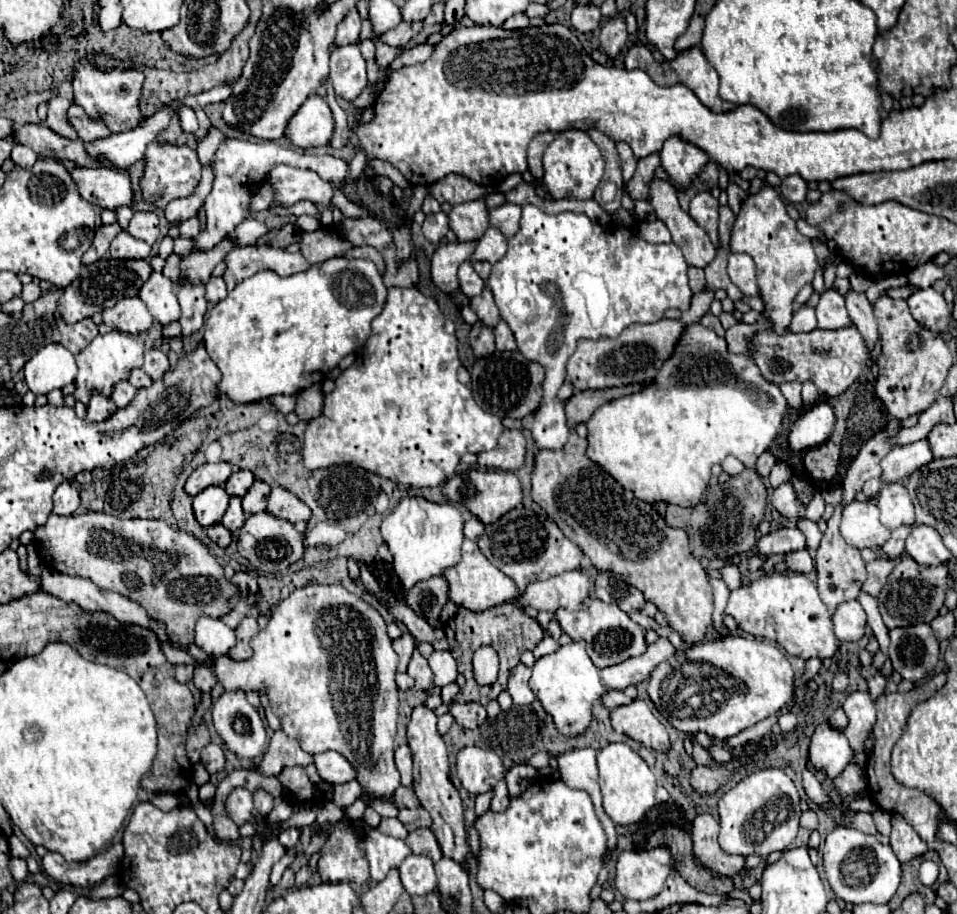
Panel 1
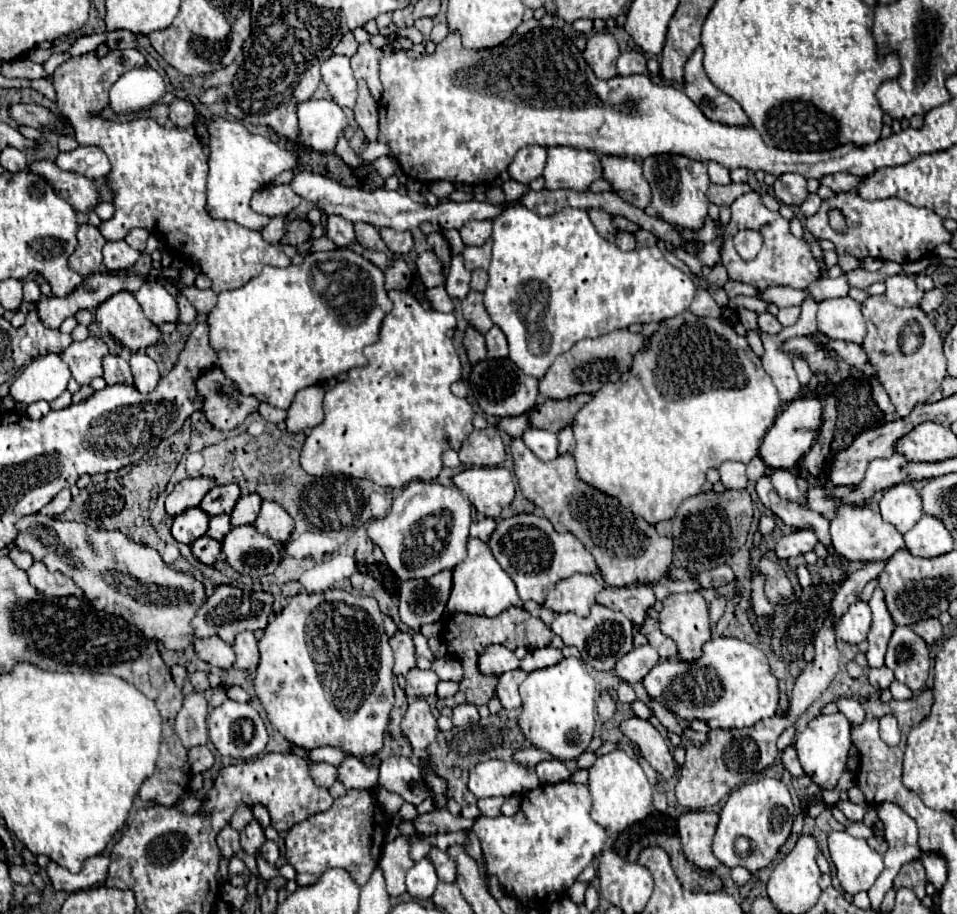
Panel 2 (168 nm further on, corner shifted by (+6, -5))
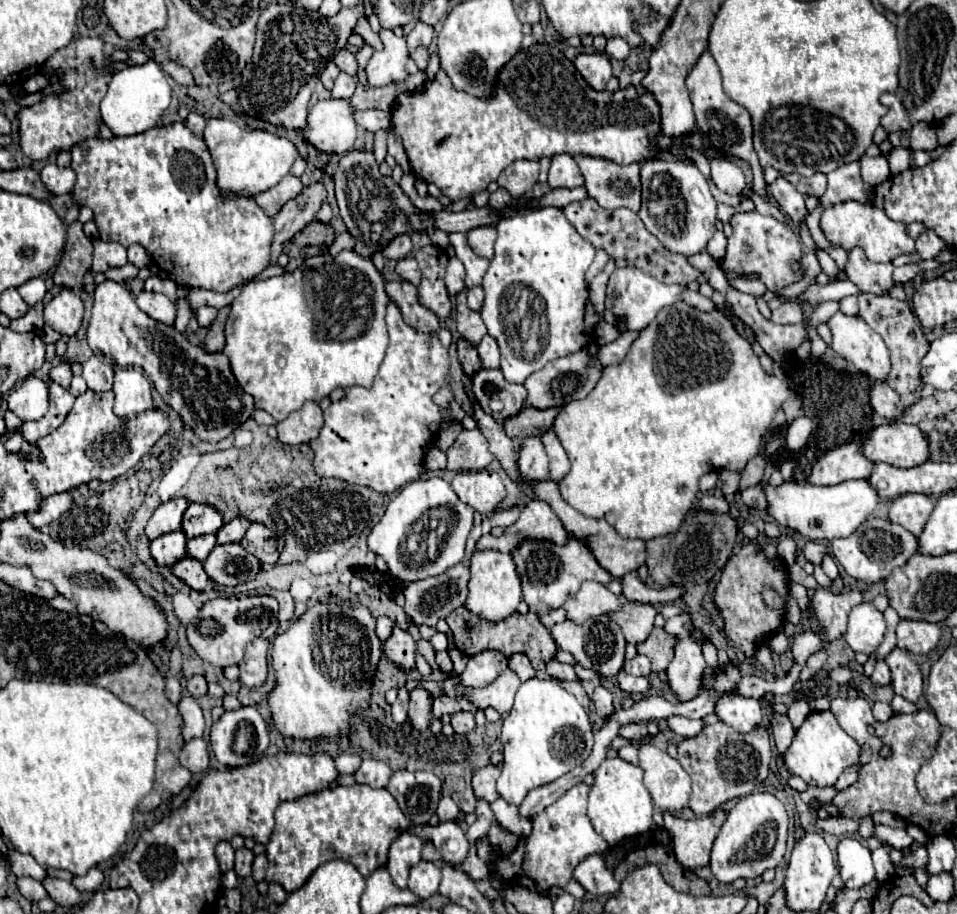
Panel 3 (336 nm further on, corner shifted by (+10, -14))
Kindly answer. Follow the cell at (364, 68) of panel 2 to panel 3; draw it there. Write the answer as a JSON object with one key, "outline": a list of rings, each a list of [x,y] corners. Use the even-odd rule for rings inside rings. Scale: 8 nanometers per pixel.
{"outline":[[[340,73],[340,75],[336,77],[334,87],[330,89],[330,93],[332,93],[334,99],[350,99],[352,93],[354,93],[354,89],[356,89],[354,77],[350,77],[350,75],[346,75],[346,73]]]}

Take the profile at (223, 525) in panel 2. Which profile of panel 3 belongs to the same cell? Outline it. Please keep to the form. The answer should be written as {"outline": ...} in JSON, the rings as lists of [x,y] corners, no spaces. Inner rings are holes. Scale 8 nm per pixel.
{"outline":[[[200,535],[196,539],[188,539],[186,555],[204,563],[204,559],[208,557],[208,553],[212,551],[214,545],[216,545],[216,537],[214,535]]]}

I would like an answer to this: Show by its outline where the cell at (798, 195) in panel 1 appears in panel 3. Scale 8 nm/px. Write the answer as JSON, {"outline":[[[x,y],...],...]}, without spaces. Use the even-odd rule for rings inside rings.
{"outline":[[[778,177],[772,185],[770,185],[770,193],[772,197],[778,201],[780,209],[792,219],[794,225],[800,225],[806,217],[806,205],[804,205],[804,195],[800,195],[796,191],[796,187],[792,187],[784,177]]]}

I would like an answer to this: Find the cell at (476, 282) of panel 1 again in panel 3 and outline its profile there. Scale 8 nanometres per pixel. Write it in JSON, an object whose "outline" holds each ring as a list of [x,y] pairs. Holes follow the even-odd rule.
{"outline":[[[450,257],[448,269],[446,269],[446,287],[448,293],[454,297],[464,289],[464,265],[458,257]]]}

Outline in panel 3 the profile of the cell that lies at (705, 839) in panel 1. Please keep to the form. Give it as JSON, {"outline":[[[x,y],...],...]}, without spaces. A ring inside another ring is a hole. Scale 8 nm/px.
{"outline":[[[718,809],[708,817],[698,817],[692,821],[664,815],[664,827],[674,837],[674,853],[680,865],[688,869],[706,867],[710,861],[712,843],[726,821],[726,811]]]}

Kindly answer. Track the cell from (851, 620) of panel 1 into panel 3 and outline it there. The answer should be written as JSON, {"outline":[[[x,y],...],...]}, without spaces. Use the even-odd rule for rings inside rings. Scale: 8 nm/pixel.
{"outline":[[[860,603],[852,609],[848,617],[848,631],[846,643],[854,651],[862,651],[870,655],[884,639],[886,633],[886,619],[882,611],[878,611],[872,603]]]}

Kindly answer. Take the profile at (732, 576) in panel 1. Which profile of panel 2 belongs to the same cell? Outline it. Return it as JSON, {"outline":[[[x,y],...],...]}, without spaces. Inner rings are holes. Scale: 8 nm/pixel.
{"outline":[[[718,596],[712,604],[710,604],[710,624],[712,624],[712,632],[716,632],[716,622],[720,620],[720,616],[724,614],[726,608],[726,598]]]}

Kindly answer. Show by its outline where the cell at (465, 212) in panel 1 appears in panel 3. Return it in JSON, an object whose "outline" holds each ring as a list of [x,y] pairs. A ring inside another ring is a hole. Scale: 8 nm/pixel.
{"outline":[[[486,225],[486,227],[476,227],[472,231],[468,231],[468,243],[472,247],[472,251],[478,257],[484,259],[492,259],[494,257],[494,241],[496,241],[496,227],[494,225]]]}

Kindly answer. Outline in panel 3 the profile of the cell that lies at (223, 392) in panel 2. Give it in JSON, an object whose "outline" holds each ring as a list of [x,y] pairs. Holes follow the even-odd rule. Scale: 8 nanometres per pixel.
{"outline":[[[106,279],[94,289],[88,345],[92,351],[100,349],[104,355],[110,353],[116,365],[142,367],[164,403],[172,405],[184,425],[202,441],[218,443],[226,439],[254,411],[252,395],[238,385],[224,353],[210,353],[204,347],[190,343],[188,337],[178,333],[172,325],[154,321],[138,309],[134,295],[116,281]]]}

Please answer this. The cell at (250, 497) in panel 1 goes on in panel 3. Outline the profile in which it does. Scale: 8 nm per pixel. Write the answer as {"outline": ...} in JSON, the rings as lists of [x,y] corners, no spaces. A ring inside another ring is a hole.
{"outline":[[[232,519],[232,523],[222,525],[222,529],[216,533],[218,545],[238,543],[244,537],[244,533],[246,533],[248,527],[250,527],[250,521],[248,519]]]}

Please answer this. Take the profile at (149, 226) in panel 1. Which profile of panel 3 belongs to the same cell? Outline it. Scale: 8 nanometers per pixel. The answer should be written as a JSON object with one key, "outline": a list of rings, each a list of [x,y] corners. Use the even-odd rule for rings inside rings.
{"outline":[[[132,245],[132,247],[128,247],[128,263],[132,263],[136,269],[148,267],[150,265],[150,255],[146,253],[144,247]]]}

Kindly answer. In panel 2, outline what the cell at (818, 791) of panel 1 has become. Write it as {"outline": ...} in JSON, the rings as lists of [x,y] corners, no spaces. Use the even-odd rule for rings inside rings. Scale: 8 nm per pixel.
{"outline":[[[786,748],[786,750],[784,750],[782,764],[784,764],[784,768],[786,768],[792,776],[796,776],[796,778],[802,778],[802,776],[804,776],[804,770],[802,770],[802,766],[800,766],[798,758],[796,758],[794,748]]]}

